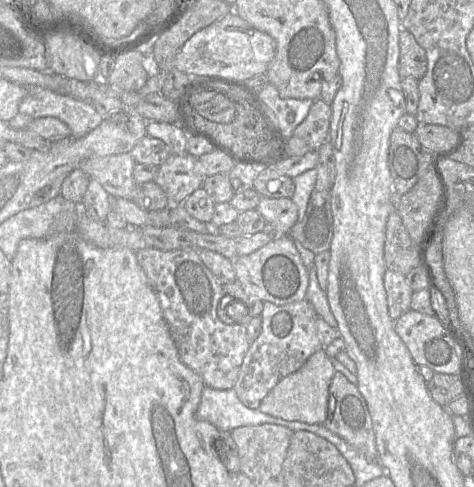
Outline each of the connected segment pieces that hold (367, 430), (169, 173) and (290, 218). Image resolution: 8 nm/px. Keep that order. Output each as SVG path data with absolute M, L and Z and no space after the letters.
M338 371L334 374L329 386L327 419L323 425L358 450L368 462L380 463L372 419L367 403L357 386L350 383L348 379Z
M171 154L159 166L154 182L165 192L169 206L179 206L205 180L199 159L191 154Z
M261 197L256 210L274 226L277 237L287 235L298 221L298 207L291 198Z

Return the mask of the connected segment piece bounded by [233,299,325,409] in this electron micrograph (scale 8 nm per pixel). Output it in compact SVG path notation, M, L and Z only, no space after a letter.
M307 299L285 305L276 305L269 301L263 301L261 318L261 333L256 340L250 343L233 387L241 403L250 409L258 409L262 399L281 379L296 372L313 353L325 347L321 344L317 330L318 315Z

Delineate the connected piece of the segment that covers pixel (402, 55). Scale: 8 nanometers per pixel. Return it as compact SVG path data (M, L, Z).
M406 29L400 31L399 48L398 71L401 79L410 77L420 80L427 71L425 50Z

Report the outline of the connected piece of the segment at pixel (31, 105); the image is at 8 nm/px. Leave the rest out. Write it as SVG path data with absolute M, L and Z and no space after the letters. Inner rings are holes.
M25 86L28 95L19 105L19 113L32 118L55 117L71 130L71 137L80 138L95 129L103 121L90 102L60 95L38 86Z

